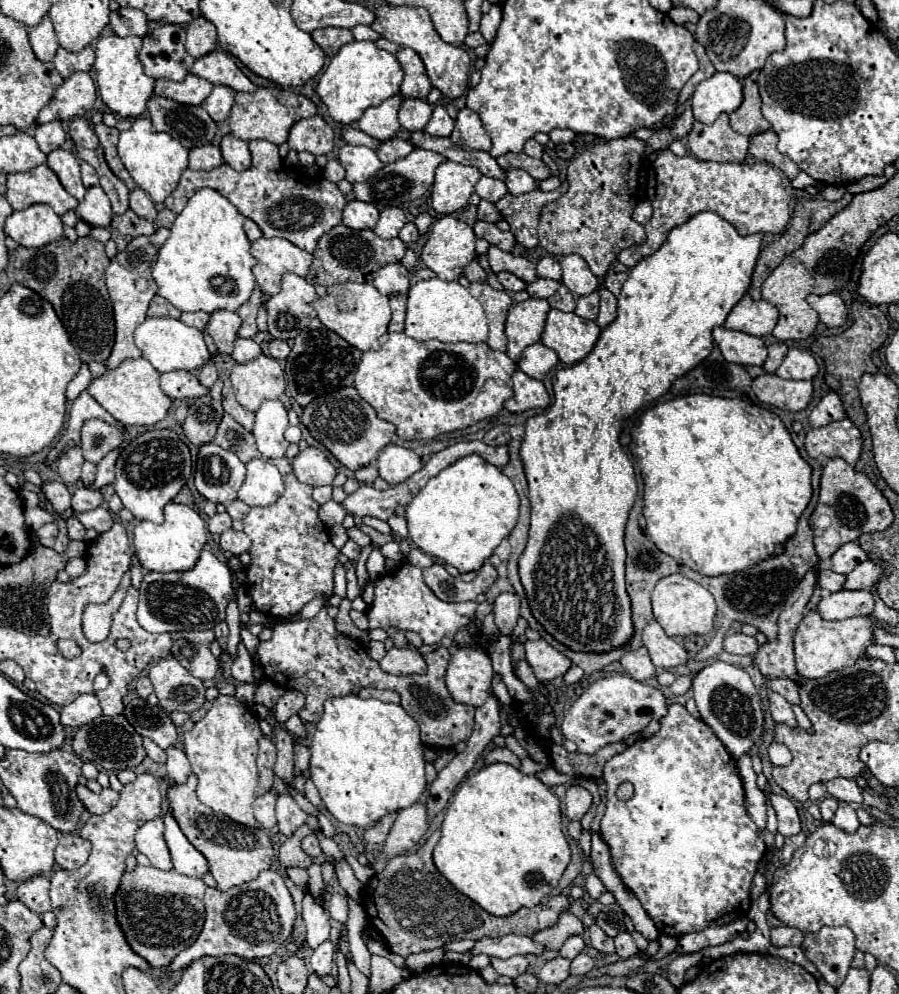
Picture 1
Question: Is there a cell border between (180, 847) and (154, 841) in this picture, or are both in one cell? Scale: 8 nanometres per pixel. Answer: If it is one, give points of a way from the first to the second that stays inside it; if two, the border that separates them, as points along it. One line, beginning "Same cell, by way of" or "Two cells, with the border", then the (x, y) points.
Two cells, with the border (162, 816), (165, 824), (164, 840), (166, 841), (166, 844), (168, 845), (170, 851), (173, 869)

